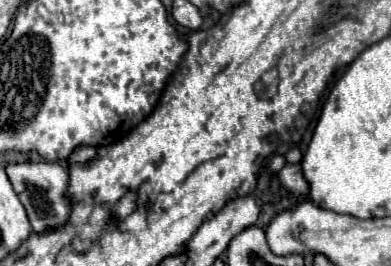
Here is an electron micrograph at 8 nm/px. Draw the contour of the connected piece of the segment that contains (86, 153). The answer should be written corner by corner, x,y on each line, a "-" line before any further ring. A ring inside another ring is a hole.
80,146
80,148
76,148
76,150
72,152
70,160
72,160
72,162
88,162
88,160
92,160
94,156
96,156
96,148
94,148
94,146

